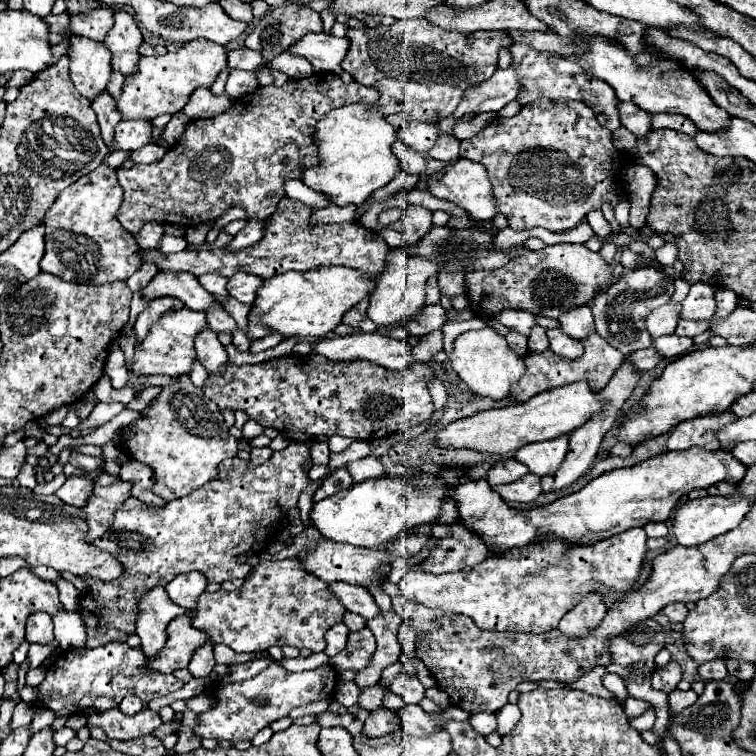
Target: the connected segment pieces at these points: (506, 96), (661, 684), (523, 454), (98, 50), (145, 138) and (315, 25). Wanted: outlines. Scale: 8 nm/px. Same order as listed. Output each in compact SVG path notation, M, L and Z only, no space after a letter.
M515 66L509 68L497 68L497 72L467 90L463 102L459 104L459 108L455 110L455 118L461 118L463 114L469 112L497 112L501 110L505 104L509 104L511 100L517 98L519 92L519 74L515 72Z
M669 662L663 668L657 668L653 672L653 688L669 694L671 690L677 688L677 682L681 680L681 668L675 662Z
M569 436L527 444L515 452L515 460L523 462L535 476L545 476L545 474L553 476L567 454L567 444Z
M73 36L71 38L71 80L77 92L89 100L95 100L99 92L107 92L111 80L111 54L107 48L91 38Z
M121 120L115 126L115 148L117 150L137 150L143 144L153 142L151 120Z
M285 2L283 6L271 8L271 12L267 12L261 18L261 22L247 34L245 46L253 48L253 50L259 50L263 54L263 60L271 62L275 56L287 52L291 48L291 44L299 42L305 34L321 32L321 28L323 28L323 24L321 24L321 18L319 18L319 14L315 10L303 8L297 2Z

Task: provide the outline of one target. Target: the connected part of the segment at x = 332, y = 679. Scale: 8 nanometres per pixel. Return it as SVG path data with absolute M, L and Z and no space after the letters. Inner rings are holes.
M273 662L269 668L259 672L257 676L233 682L233 684L215 684L213 698L215 706L209 712L199 714L199 726L195 732L203 738L217 738L217 740L251 740L261 728L269 726L271 722L287 716L295 706L313 704L319 700L325 700L331 696L333 686L337 682L337 674L331 670L329 664L323 664L315 670L305 672L289 672L281 668L277 662ZM255 698L263 698L263 704L257 704Z

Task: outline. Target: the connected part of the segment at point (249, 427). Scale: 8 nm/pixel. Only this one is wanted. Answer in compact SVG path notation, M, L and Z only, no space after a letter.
M249 419L242 428L243 439L246 441L263 433L264 428L256 421Z

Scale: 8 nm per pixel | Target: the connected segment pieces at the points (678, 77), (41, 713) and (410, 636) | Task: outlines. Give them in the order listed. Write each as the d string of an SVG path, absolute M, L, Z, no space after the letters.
M575 36L573 42L577 64L591 76L613 86L621 102L635 102L639 108L651 114L683 114L691 118L699 130L707 132L723 128L731 118L727 112L723 112L723 108L713 104L711 96L699 84L699 80L674 61L663 58L659 60L659 56L647 50L631 56L623 44L605 36Z
M37 708L37 714L35 714L33 722L31 722L31 730L37 732L37 730L41 730L41 728L47 728L47 726L53 724L55 718L57 718L57 716L55 716L53 710L49 710L49 708Z
M402 623L399 627L399 642L402 646L402 651L406 655L414 658L416 651L416 638L417 633L414 630L407 626L405 623Z

